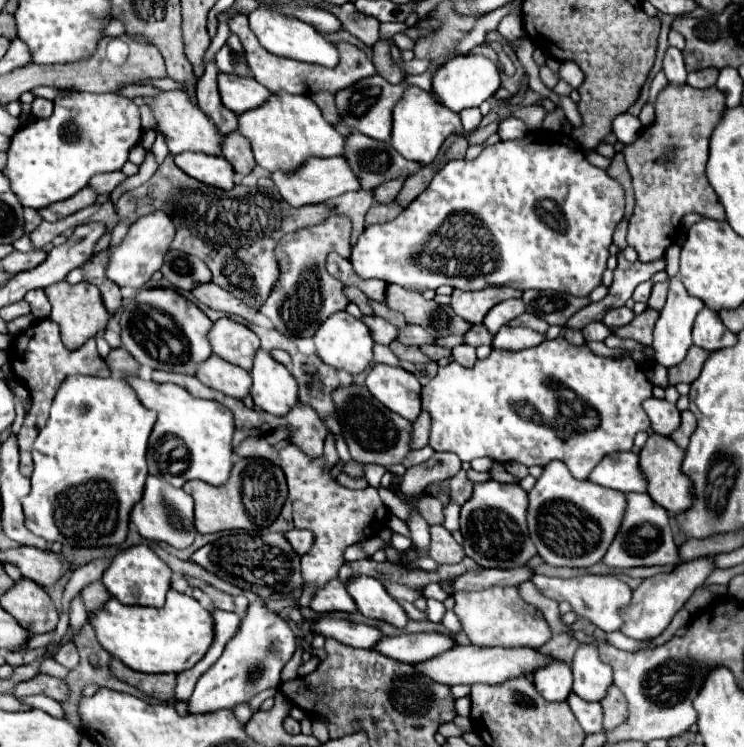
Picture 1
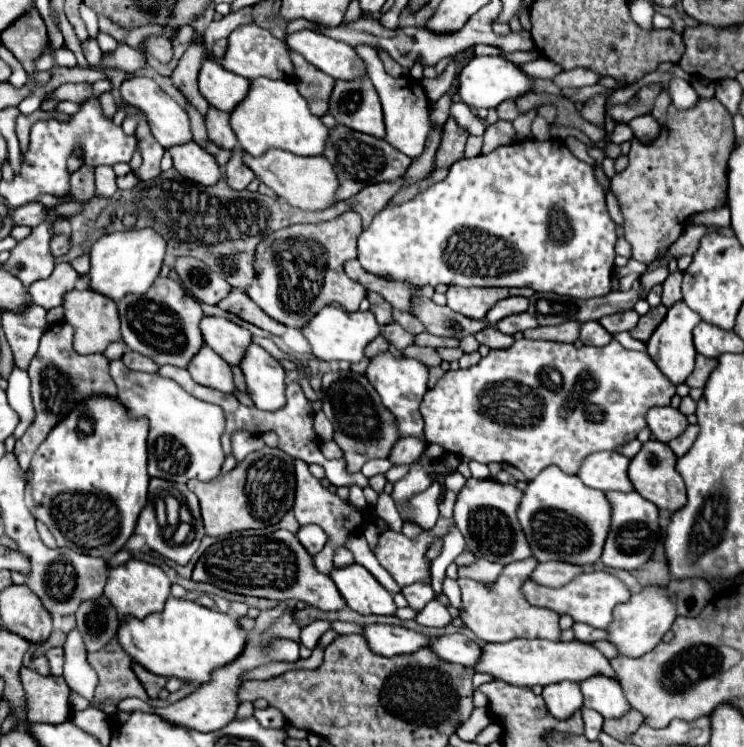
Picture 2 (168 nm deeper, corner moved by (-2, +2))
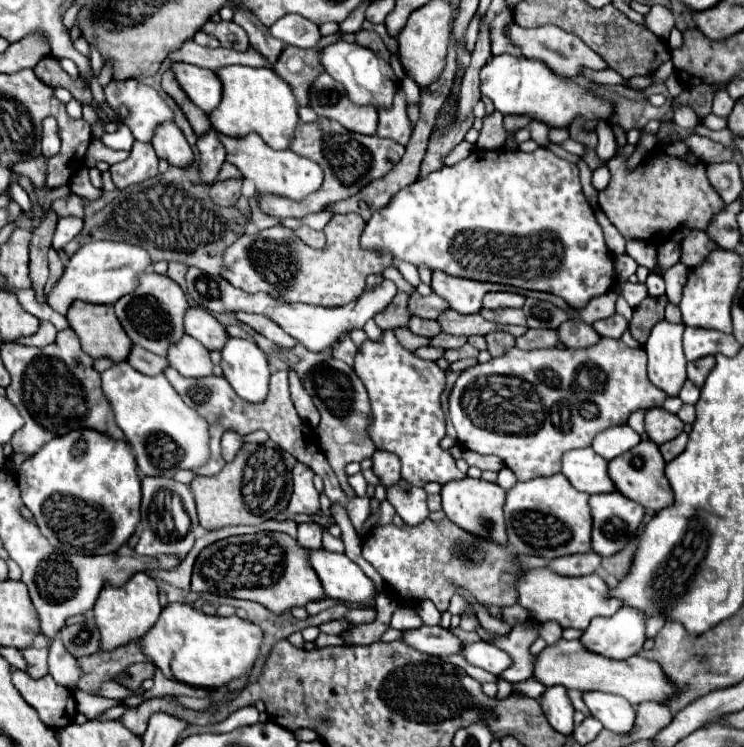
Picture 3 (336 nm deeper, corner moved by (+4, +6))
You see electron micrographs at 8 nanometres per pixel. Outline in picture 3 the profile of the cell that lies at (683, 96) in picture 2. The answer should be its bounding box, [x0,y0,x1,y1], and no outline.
[674,105,700,129]

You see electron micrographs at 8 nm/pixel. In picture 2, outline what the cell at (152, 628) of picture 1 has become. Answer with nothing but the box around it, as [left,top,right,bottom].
[116,599,248,685]

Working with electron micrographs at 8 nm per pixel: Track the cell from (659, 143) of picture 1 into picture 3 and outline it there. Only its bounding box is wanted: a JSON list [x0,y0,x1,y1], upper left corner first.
[598,141,726,245]

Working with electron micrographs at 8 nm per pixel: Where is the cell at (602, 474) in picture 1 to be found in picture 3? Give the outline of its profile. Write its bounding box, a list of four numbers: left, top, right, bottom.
[560,447,614,495]

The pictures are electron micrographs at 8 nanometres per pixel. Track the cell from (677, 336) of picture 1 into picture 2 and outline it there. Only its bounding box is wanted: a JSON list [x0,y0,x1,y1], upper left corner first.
[648,301,700,383]

